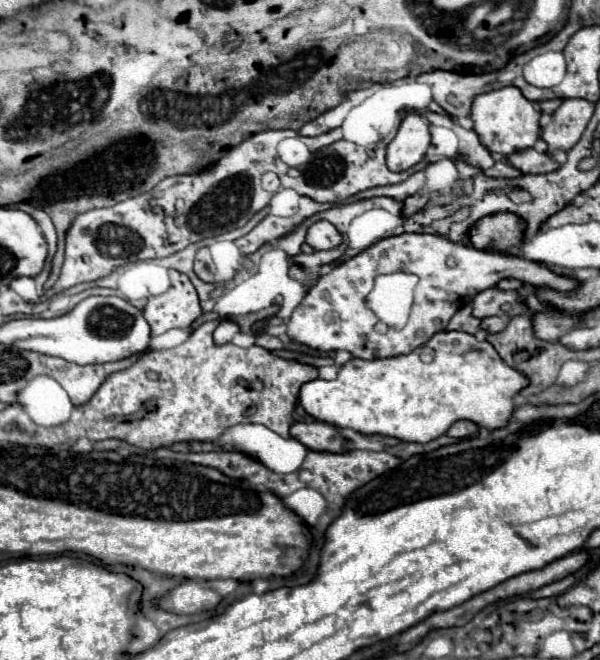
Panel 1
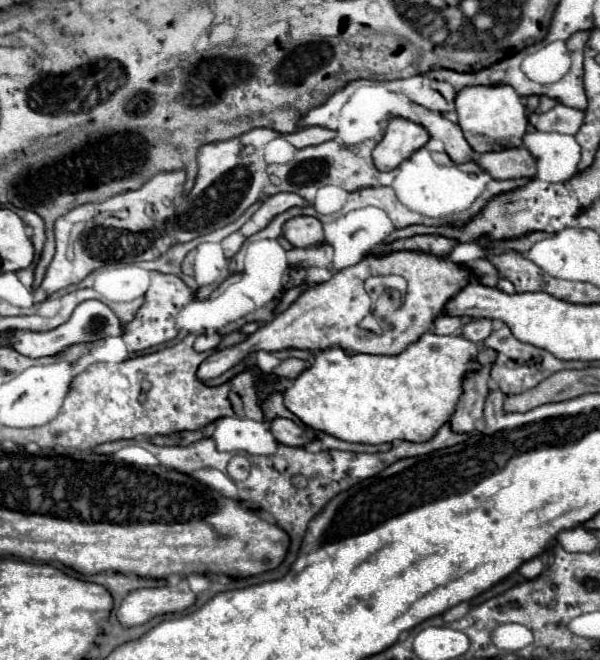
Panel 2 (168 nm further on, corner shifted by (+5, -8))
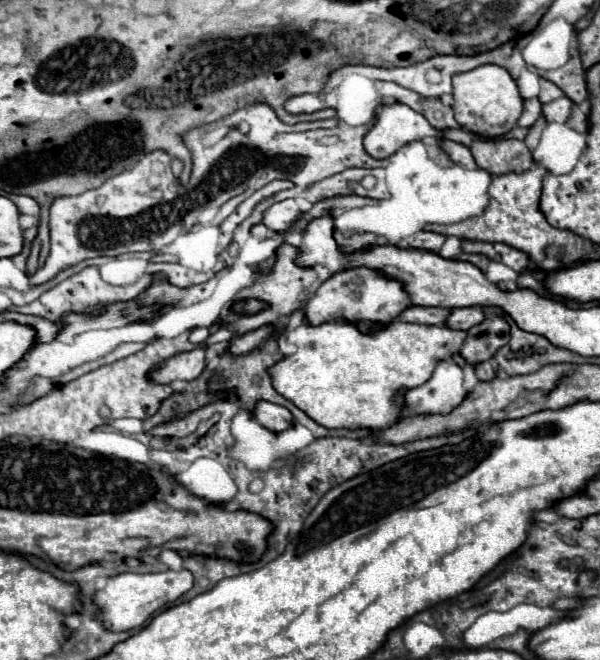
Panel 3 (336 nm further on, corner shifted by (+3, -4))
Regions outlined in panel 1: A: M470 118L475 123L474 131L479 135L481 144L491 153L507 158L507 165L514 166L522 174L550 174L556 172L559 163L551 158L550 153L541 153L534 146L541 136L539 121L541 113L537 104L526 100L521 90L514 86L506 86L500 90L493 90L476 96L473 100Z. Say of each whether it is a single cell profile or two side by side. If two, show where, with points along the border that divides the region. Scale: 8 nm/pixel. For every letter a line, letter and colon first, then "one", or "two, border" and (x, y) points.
A: two, border (533, 148), (529, 147), (516, 151), (506, 157)

